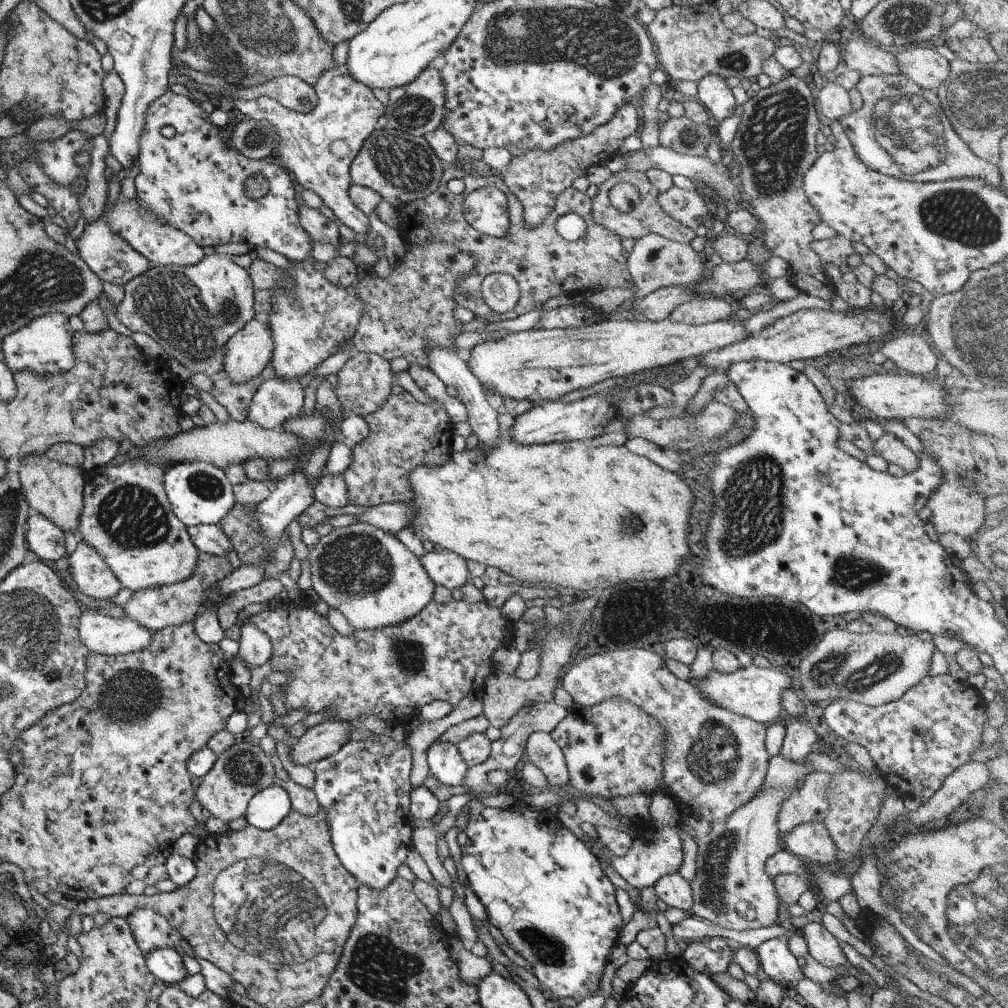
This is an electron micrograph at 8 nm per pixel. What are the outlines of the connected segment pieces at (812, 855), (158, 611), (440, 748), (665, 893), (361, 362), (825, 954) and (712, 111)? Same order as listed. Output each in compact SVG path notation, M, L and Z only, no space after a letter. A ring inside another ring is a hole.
M823 822L799 824L782 835L782 848L805 862L820 865L837 863L837 848Z
M198 553L197 566L187 580L158 586L154 589L135 591L123 607L125 614L153 633L165 628L165 626L179 626L183 622L192 623L195 616L199 616L203 606L205 606L205 592L211 590L221 578L225 578L231 571L231 566L226 557Z
M435 738L426 750L426 763L429 774L433 774L445 786L461 785L468 769L456 745L447 740L437 742Z
M678 872L657 879L652 889L656 896L667 907L673 907L688 912L692 905L692 894L689 883L679 876Z
M352 352L339 371L336 372L337 382L332 388L335 398L339 403L343 416L355 415L365 419L368 414L379 410L390 395L390 388L394 383L391 375L389 361L383 360L377 354L366 352Z
M807 923L798 931L802 935L807 946L807 953L816 962L825 968L835 968L839 965L847 965L845 955L833 937L821 923Z
M707 74L697 81L696 99L705 107L709 116L718 122L731 116L736 106L731 89L724 79L717 74Z

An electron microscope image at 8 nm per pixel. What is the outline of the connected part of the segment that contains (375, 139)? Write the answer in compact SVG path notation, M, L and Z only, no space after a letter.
M393 128L373 129L363 140L359 152L349 167L353 184L375 191L394 209L399 204L427 198L439 186L443 176L443 164L431 150L424 137L415 137Z

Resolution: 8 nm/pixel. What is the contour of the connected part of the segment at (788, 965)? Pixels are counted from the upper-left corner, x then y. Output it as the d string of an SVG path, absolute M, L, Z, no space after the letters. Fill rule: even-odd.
M771 938L752 951L756 953L761 975L773 982L795 987L805 978L795 962L796 958L787 948L787 938Z

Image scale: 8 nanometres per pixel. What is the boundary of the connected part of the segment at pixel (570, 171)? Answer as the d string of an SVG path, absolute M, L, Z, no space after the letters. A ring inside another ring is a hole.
M637 103L625 104L615 110L613 118L593 129L591 134L583 134L577 140L565 140L551 150L527 150L521 156L511 157L507 168L500 174L511 193L517 197L523 206L523 224L525 228L535 228L545 220L551 212L557 195L571 187L575 178L585 176L585 170L595 164L605 165L609 159L619 153L627 136L634 135L639 130Z

